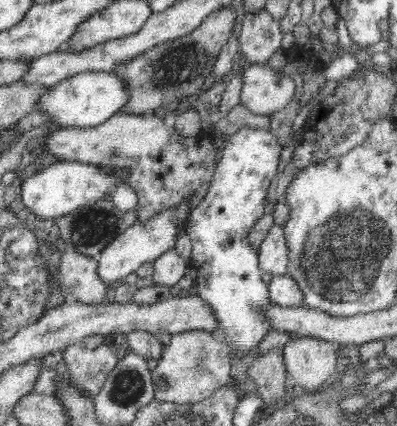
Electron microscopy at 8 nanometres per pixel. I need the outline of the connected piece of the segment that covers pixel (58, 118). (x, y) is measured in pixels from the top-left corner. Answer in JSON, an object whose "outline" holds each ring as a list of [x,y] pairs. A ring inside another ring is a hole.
{"outline":[[[84,72],[61,80],[40,96],[38,110],[46,112],[49,124],[55,128],[92,127],[122,113],[128,102],[128,84],[114,72]]]}

